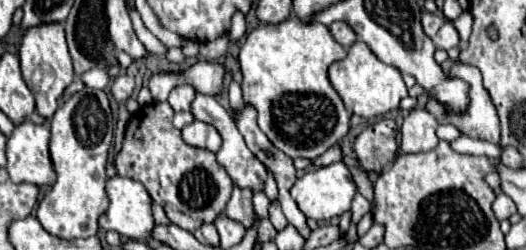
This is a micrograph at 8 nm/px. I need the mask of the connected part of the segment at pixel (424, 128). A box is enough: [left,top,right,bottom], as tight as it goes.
[401,108,439,154]

